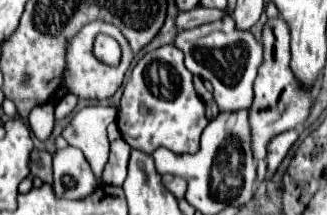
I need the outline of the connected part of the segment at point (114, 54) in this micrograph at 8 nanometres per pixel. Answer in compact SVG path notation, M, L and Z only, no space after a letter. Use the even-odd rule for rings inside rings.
M97 35L97 37L95 37L93 53L95 53L95 57L97 57L101 63L105 63L105 65L109 65L109 67L117 67L119 61L121 61L121 47L119 47L119 43L117 43L113 37L109 37L109 35Z

